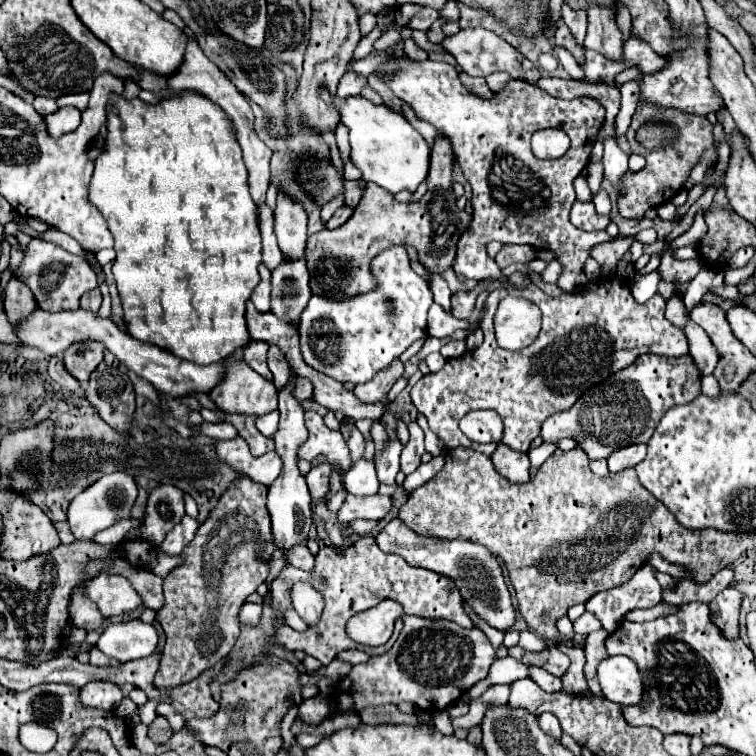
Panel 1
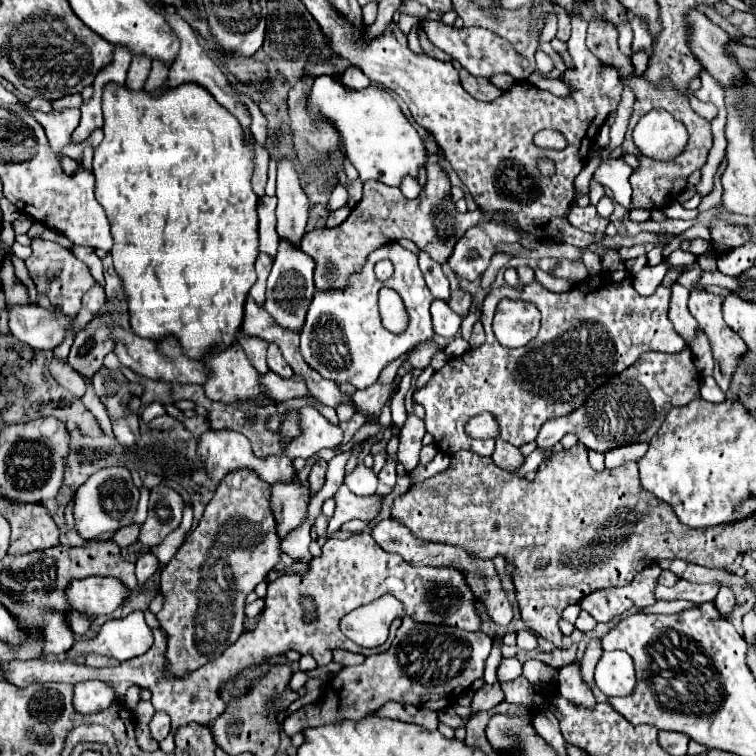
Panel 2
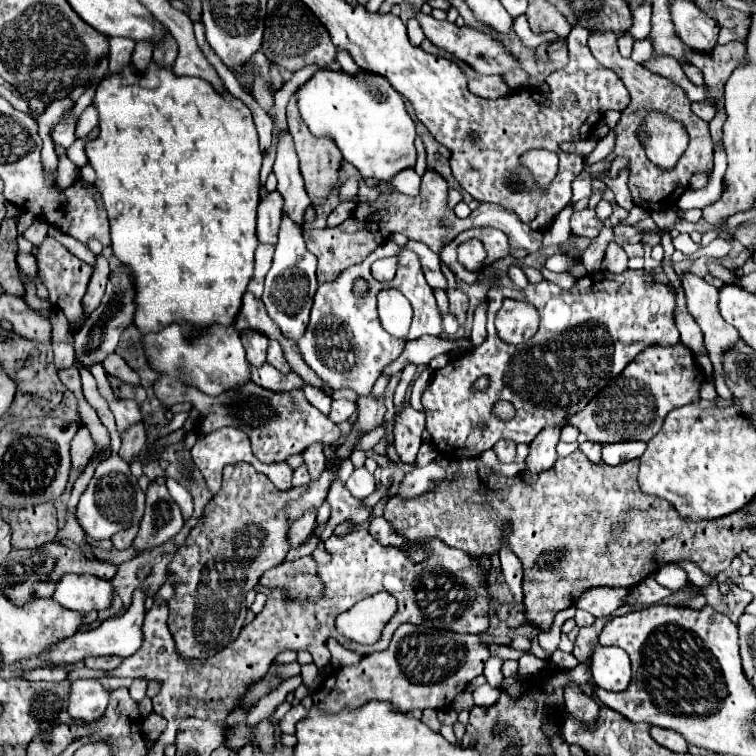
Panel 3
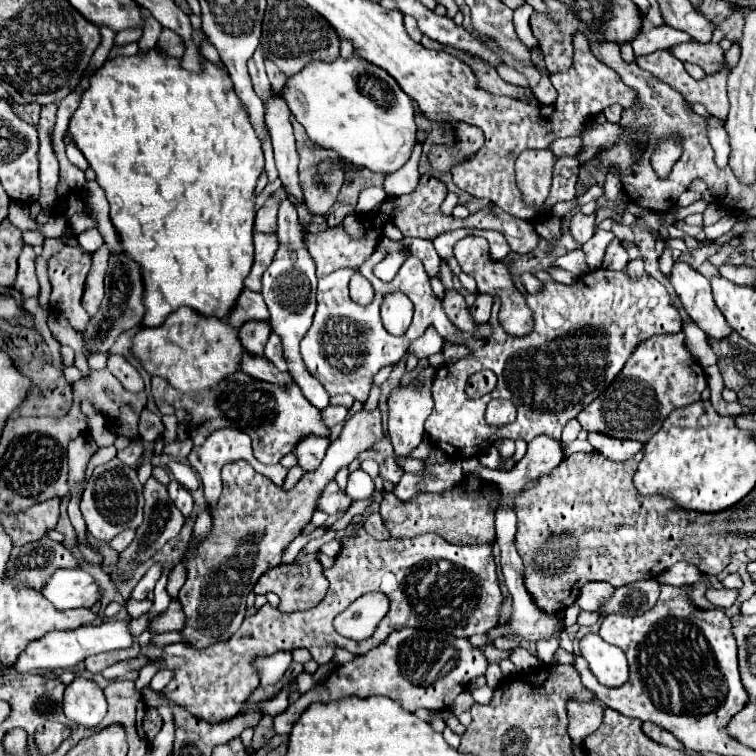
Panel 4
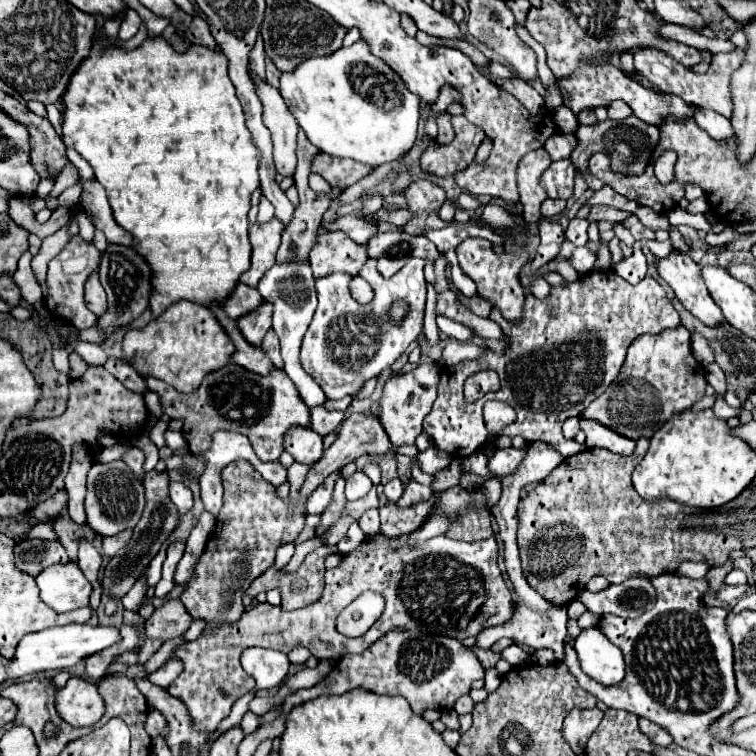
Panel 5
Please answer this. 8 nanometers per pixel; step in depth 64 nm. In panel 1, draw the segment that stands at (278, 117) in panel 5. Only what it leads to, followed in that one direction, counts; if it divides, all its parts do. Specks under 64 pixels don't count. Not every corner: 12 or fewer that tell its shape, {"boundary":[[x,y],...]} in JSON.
{"boundary":[[280,186],[274,232],[290,260],[302,258],[308,214]]}

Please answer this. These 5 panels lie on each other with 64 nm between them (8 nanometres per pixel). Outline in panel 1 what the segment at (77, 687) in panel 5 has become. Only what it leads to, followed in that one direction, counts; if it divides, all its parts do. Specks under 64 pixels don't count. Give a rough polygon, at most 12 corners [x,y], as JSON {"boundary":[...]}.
{"boundary":[[90,682],[80,688],[86,708],[116,710],[122,692],[112,682]]}

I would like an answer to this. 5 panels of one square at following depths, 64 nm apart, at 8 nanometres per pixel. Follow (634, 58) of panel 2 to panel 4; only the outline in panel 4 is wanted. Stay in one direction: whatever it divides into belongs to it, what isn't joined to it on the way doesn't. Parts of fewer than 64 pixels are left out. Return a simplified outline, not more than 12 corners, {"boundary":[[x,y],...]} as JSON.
{"boundary":[[668,24],[650,26],[632,43],[635,57],[692,42]]}

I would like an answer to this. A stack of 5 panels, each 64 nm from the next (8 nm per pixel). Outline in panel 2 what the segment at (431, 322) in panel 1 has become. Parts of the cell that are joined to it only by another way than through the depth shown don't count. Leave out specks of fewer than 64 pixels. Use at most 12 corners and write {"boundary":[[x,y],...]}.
{"boundary":[[434,300],[430,312],[436,334],[454,338],[458,318],[444,300]]}

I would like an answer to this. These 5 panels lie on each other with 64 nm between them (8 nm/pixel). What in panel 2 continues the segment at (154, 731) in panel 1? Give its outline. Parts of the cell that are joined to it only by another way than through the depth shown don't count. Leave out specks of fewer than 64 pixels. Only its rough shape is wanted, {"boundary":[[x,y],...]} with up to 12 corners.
{"boundary":[[156,712],[150,722],[154,740],[164,740],[170,732],[170,718]]}

